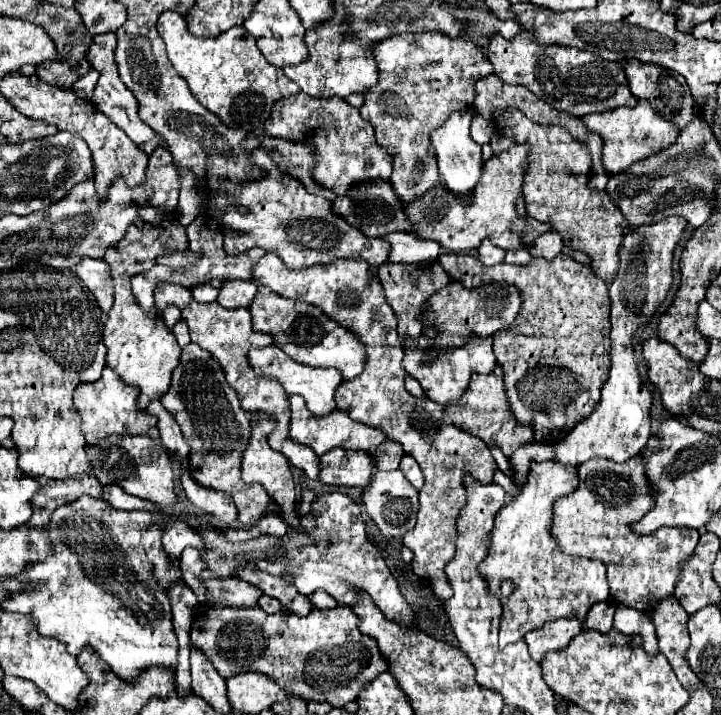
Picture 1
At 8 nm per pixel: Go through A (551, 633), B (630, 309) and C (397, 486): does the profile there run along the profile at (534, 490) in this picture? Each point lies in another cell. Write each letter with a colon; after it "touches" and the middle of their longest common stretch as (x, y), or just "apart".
A: touches (552, 620)
B: touches (546, 460)
C: apart

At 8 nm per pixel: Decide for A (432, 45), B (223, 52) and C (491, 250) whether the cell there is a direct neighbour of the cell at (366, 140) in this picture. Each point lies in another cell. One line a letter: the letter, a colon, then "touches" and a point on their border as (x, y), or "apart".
A: touches (382, 146)
B: touches (273, 105)
C: apart

